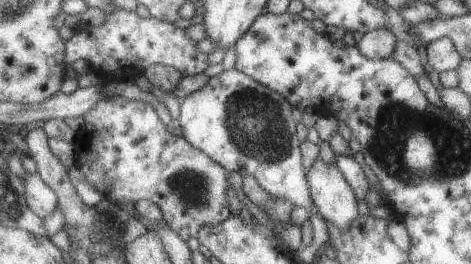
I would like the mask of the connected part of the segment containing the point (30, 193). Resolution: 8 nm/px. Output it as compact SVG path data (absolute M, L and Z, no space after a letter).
M29 173L23 177L25 181L28 204L41 219L46 219L55 213L59 205L59 197L51 185L41 177L40 173Z

